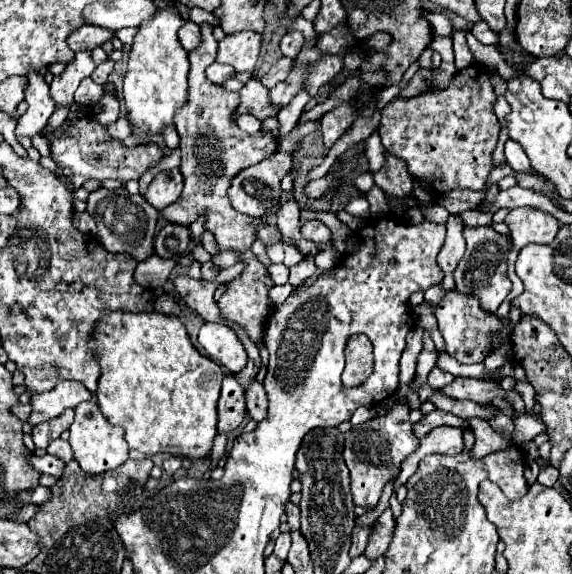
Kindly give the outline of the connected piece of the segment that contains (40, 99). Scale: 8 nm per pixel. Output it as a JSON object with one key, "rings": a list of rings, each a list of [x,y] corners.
{"rings":[[[28,73],[28,87],[26,87],[26,101],[28,111],[18,117],[16,125],[16,139],[20,137],[34,137],[42,131],[42,127],[48,123],[52,109],[52,99],[48,97],[48,83],[38,73]]]}

